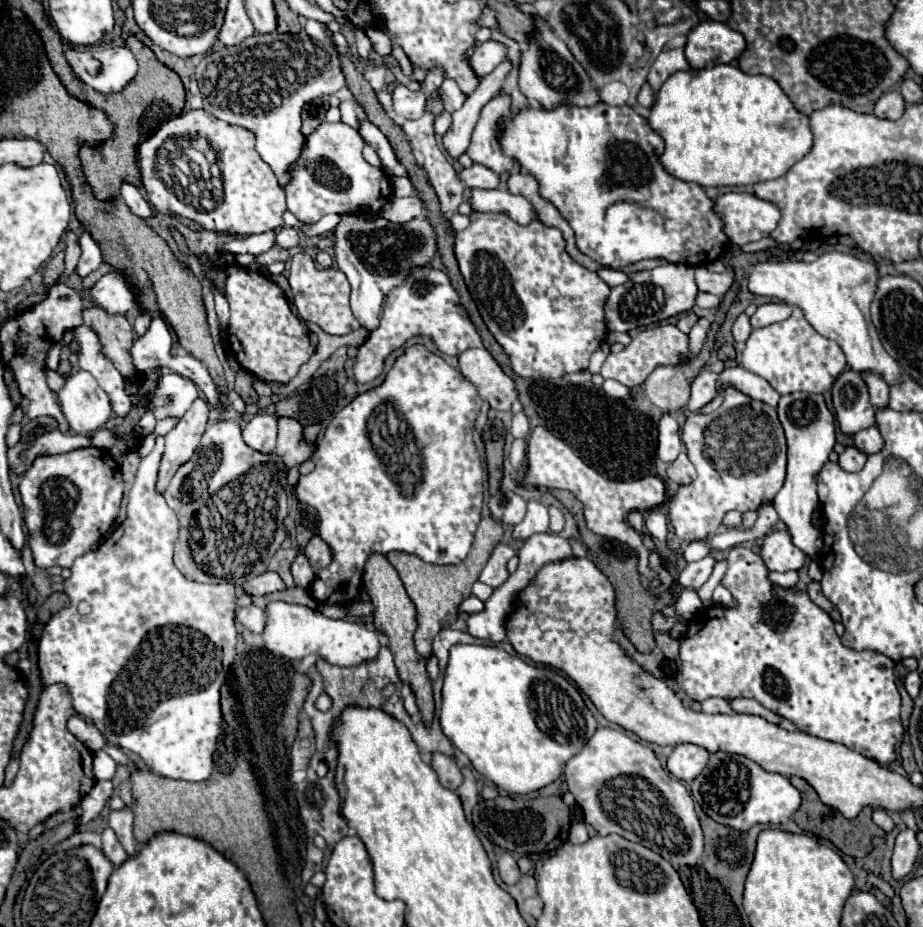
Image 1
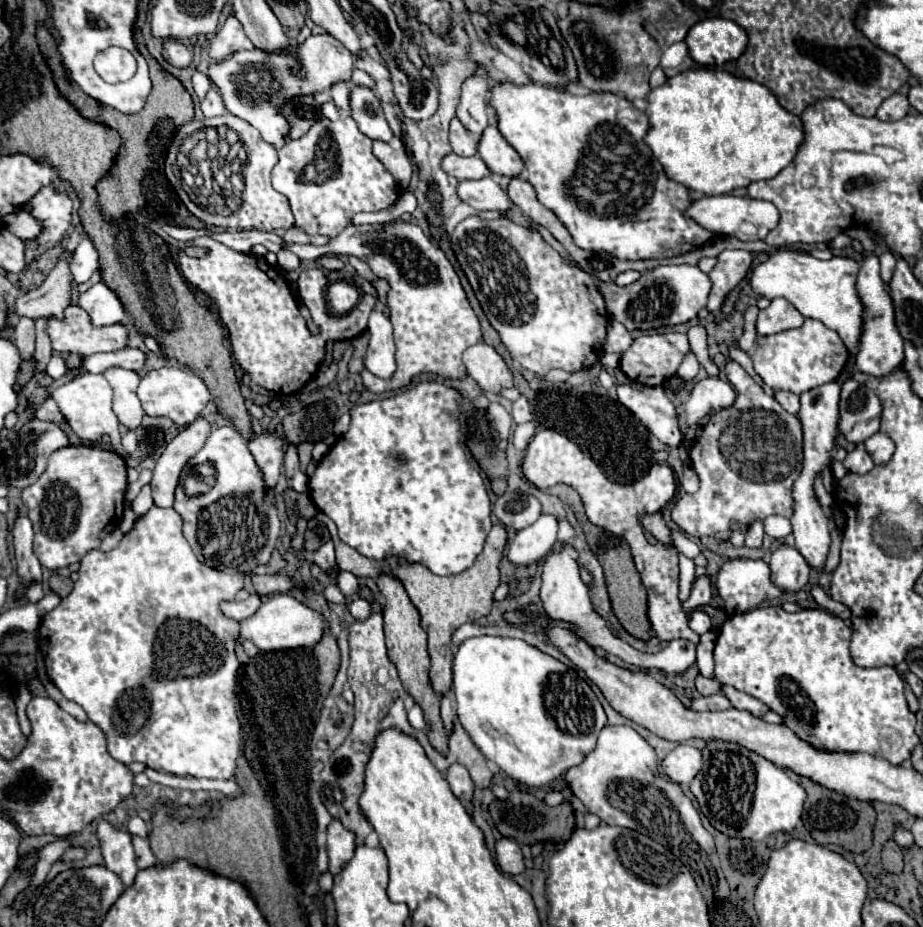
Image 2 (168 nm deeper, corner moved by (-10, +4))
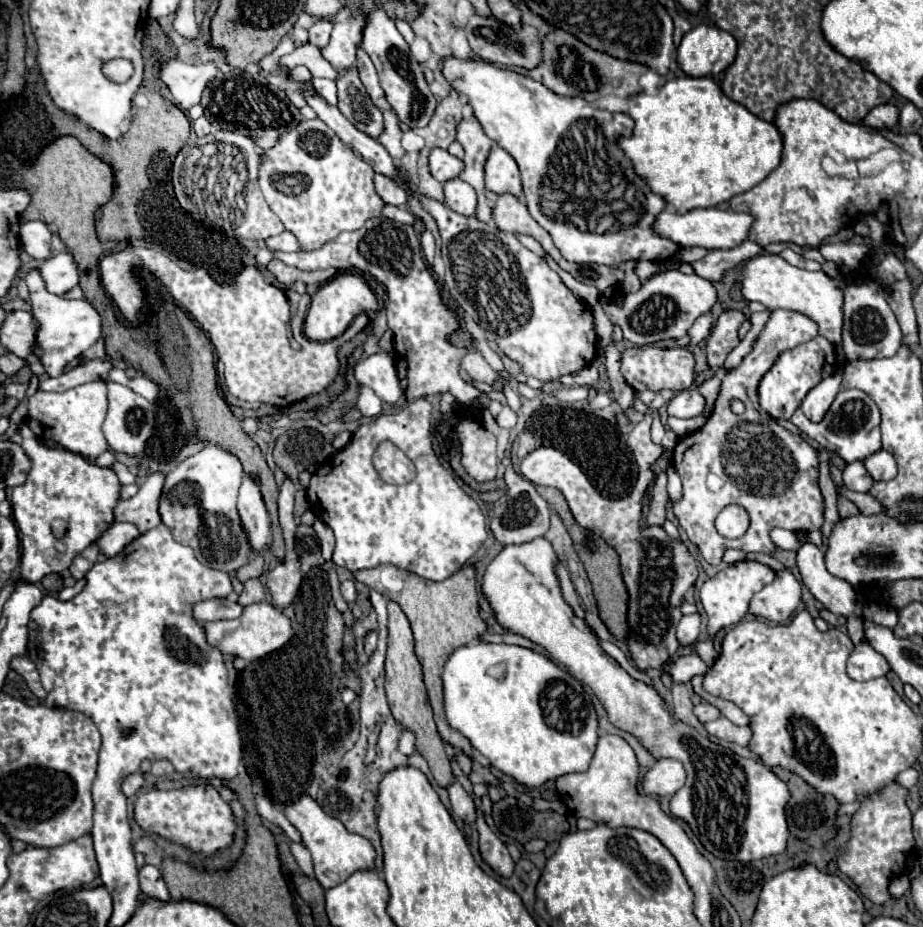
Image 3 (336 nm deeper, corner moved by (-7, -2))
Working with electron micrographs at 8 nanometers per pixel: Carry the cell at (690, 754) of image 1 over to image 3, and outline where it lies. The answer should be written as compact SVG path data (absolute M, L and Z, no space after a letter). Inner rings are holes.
M659 759L643 777L643 789L649 795L673 795L687 779L683 763L677 759Z

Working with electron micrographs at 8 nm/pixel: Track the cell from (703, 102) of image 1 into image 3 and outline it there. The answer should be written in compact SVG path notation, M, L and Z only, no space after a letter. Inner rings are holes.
M677 77L667 81L657 95L639 93L629 99L629 115L635 119L633 135L631 139L621 139L619 145L633 161L635 171L643 175L651 189L673 205L677 213L729 201L733 195L759 185L781 163L783 135L779 129L747 111L741 103L729 99L709 77Z

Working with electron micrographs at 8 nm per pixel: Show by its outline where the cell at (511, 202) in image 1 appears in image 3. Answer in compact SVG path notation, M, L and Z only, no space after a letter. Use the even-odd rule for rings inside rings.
M451 179L445 183L445 205L461 215L475 215L477 191L461 179Z

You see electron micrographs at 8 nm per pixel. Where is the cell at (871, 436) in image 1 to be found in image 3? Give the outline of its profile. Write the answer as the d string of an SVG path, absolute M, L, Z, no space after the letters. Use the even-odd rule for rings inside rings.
M883 449L877 451L875 455L869 455L863 463L865 463L869 475L875 481L889 481L889 479L893 479L897 475L897 465L895 465L893 455L883 451Z

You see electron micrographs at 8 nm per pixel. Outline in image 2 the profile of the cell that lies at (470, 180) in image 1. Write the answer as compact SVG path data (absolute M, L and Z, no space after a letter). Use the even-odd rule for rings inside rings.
M448 153L442 157L442 169L456 177L458 181L462 179L478 179L478 177L488 177L492 175L486 167L486 163L478 157L478 155L472 155L472 157L460 157L456 153Z

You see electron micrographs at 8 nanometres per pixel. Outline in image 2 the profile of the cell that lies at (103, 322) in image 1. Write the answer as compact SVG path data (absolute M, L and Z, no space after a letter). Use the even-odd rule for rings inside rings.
M68 305L64 309L64 319L58 319L56 315L48 315L44 331L50 337L52 349L56 353L78 353L78 355L88 357L88 355L98 353L98 351L118 351L118 349L126 347L126 327L124 325L94 327L94 325L90 325L86 311L78 309L78 305Z

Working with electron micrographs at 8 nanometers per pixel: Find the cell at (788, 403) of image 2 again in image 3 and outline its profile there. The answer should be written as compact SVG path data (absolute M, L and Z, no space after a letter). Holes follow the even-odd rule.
M841 389L821 423L811 423L801 413L801 409L797 409L795 415L791 417L791 423L795 423L801 431L805 431L811 439L815 439L827 451L833 451L833 453L841 455L847 463L853 463L857 459L863 461L865 457L869 457L871 453L881 449L879 421L881 421L879 419L879 407L875 405L875 401L867 393L863 393L859 389L849 389L849 391Z

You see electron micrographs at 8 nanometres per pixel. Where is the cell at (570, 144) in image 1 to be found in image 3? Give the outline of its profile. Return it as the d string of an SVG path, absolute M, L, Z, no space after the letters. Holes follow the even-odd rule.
M449 57L443 61L443 75L453 89L467 95L485 135L517 161L527 209L549 231L567 261L663 263L681 249L653 231L665 199L655 195L641 175L635 175L631 159L619 147L619 137L631 135L635 127L627 113L611 113L579 97L555 95L541 83L497 69L493 63Z

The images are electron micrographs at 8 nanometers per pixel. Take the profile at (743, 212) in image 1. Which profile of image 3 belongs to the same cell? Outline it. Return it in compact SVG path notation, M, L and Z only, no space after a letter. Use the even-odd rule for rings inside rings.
M665 209L655 221L655 233L675 241L681 247L705 247L705 249L733 249L739 243L749 239L749 231L753 227L755 217L749 213L737 213L733 209L691 209L687 213L677 213L673 209Z

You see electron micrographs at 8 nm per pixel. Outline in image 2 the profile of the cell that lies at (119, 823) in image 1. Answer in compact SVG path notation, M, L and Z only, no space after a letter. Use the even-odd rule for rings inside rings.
M134 837L134 851L136 851L136 859L138 859L138 869L148 869L148 867L158 865L158 861L156 861L156 857L154 857L146 839Z

